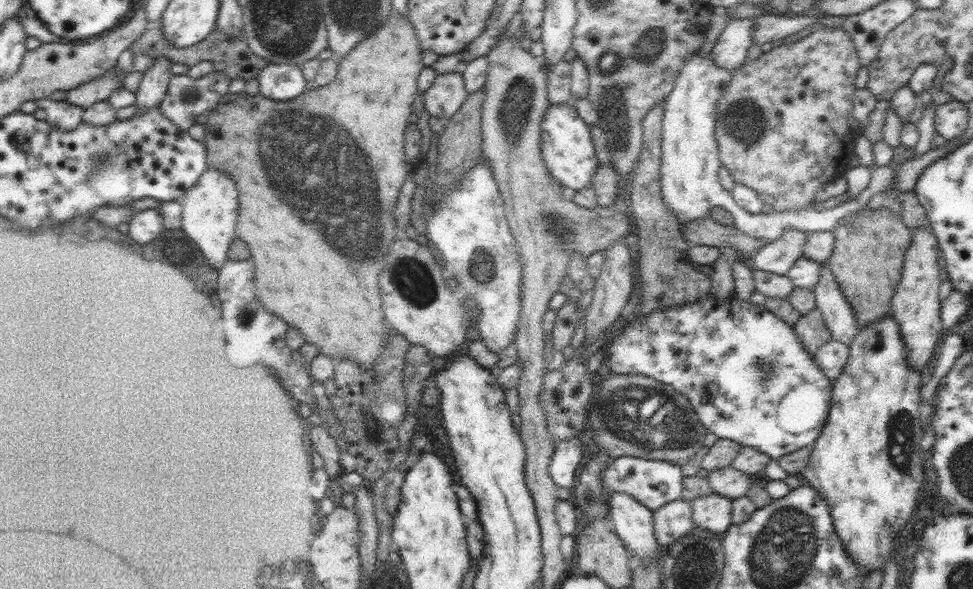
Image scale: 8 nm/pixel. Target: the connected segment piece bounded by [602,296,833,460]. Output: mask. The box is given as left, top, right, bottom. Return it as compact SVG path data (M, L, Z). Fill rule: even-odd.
M707 296L705 300L680 305L680 307L670 307L670 309L666 309L666 311L658 309L658 311L646 315L646 317L634 318L627 327L622 329L619 336L609 340L609 343L603 348L603 351L604 360L602 363L606 363L613 373L642 373L664 384L669 384L676 392L686 396L699 422L706 427L709 432L716 434L720 439L732 439L742 447L754 447L756 450L767 454L771 459L778 460L785 454L796 452L799 448L812 445L820 436L820 433L822 433L822 429L824 429L826 420L828 419L832 402L833 381L820 370L815 358L802 347L792 325L786 323L782 318L775 316L772 312L769 312L764 305L753 304L751 301L740 301L740 299L730 297L718 303L718 301L714 301L712 297ZM796 390L800 390L800 394L802 394L802 404L782 404L782 400L784 400L790 392L796 392Z

